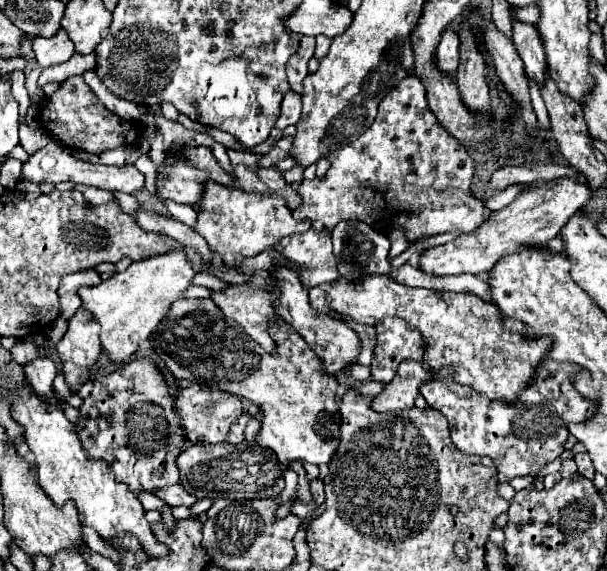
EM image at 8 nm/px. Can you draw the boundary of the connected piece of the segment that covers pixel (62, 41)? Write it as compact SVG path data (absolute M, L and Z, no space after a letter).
M58 30L58 34L54 34L50 38L36 36L32 40L32 48L34 48L36 60L42 68L62 64L62 62L70 60L70 56L74 54L74 44L70 42L70 38L66 38L64 30Z

